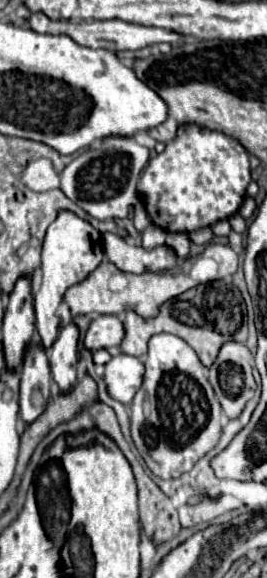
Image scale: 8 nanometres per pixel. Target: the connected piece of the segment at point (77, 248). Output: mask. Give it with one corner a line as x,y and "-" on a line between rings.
62,211
58,219
48,227
44,247
42,247
42,287
34,299
36,309
36,331
44,349
50,349
58,337
60,321
54,315
62,303
62,295
68,287
86,279
102,261
102,235
88,221
76,217
70,211

